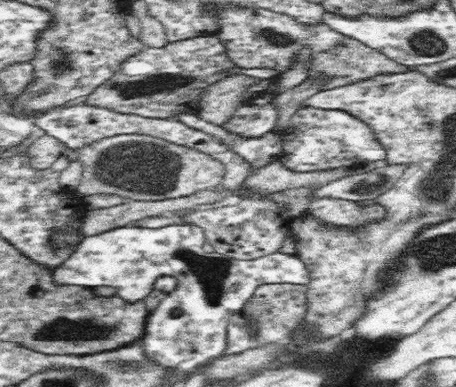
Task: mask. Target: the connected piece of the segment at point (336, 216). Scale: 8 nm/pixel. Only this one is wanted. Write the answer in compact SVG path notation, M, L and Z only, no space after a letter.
M333 198L313 200L307 206L307 214L329 226L365 226L385 218L385 210L381 206L361 208L357 202Z

